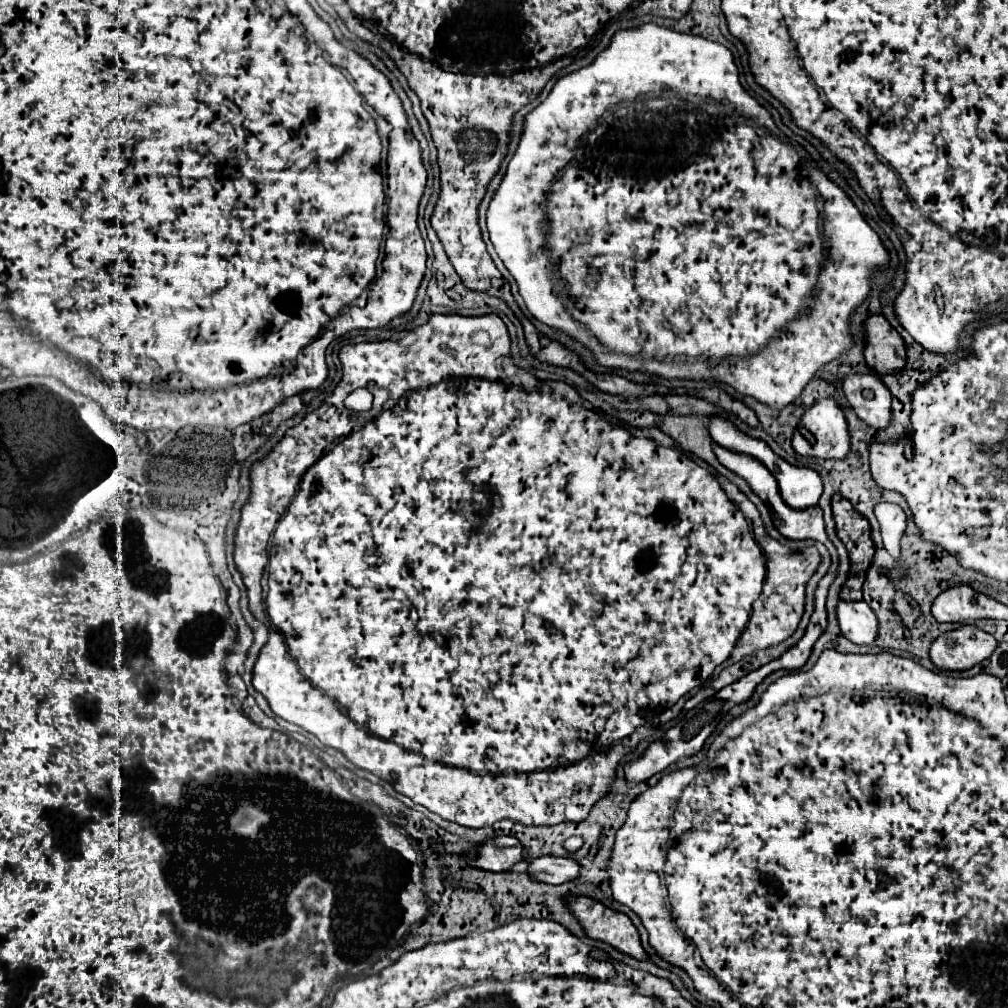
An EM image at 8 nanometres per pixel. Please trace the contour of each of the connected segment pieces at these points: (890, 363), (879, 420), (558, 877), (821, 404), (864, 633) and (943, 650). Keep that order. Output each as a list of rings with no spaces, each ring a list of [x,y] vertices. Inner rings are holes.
[[[873,314],[865,320],[865,334],[863,354],[875,374],[895,374],[895,370],[903,370],[907,360],[905,342],[883,314]]]
[[[851,374],[845,376],[843,392],[855,410],[855,414],[875,428],[885,428],[891,420],[891,394],[879,382],[875,374]]]
[[[539,856],[529,862],[527,868],[529,878],[545,884],[563,884],[579,874],[579,864],[571,858],[555,858],[555,856]]]
[[[833,398],[817,400],[799,420],[799,428],[793,434],[793,450],[801,456],[817,456],[817,458],[845,458],[849,452],[849,434],[847,420],[843,410]]]
[[[841,602],[837,604],[837,620],[843,636],[853,644],[871,646],[877,636],[877,618],[873,610],[863,602]]]
[[[961,626],[961,628],[957,628],[957,630],[953,630],[953,632],[947,632],[945,636],[939,636],[939,638],[931,644],[929,656],[931,656],[931,662],[933,662],[937,668],[941,668],[941,670],[969,670],[969,668],[973,668],[975,664],[979,664],[979,662],[983,662],[985,658],[989,658],[989,656],[993,654],[995,646],[997,646],[997,640],[995,640],[991,634],[983,632],[981,628],[977,628],[977,626]],[[947,638],[951,638],[955,644],[949,646],[949,644],[945,642]]]

